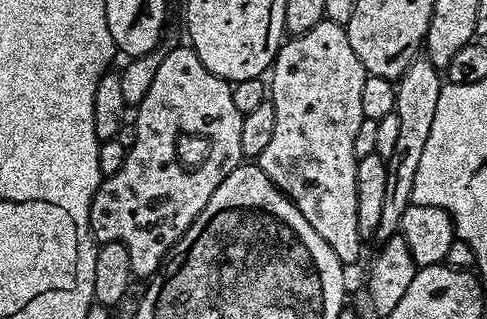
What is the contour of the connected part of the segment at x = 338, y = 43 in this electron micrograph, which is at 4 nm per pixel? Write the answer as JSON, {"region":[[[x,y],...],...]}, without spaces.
{"region":[[[323,18],[313,29],[288,38],[275,55],[270,68],[269,101],[276,115],[273,138],[269,141],[265,153],[261,153],[257,165],[273,181],[291,204],[317,229],[325,245],[337,253],[339,260],[351,265],[359,259],[365,247],[365,240],[357,229],[357,165],[353,141],[357,141],[357,129],[361,129],[363,110],[361,109],[361,92],[367,80],[367,70],[361,65],[361,57],[353,53],[344,24],[334,23],[332,19]]]}

